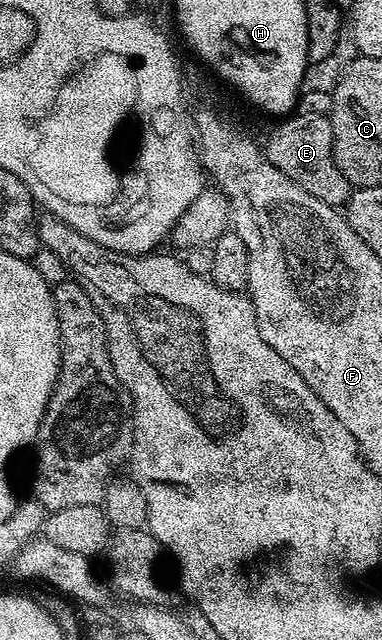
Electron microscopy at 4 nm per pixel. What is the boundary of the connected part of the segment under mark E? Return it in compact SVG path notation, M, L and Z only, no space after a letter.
M321 114L287 116L265 141L265 153L278 170L285 172L293 184L305 188L309 196L317 196L325 204L339 208L350 200L353 187L337 168L333 156L333 128L330 117Z

